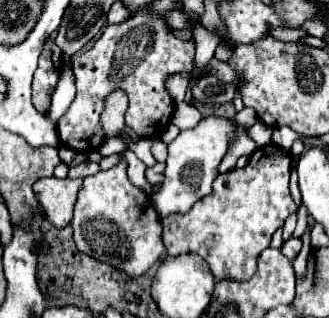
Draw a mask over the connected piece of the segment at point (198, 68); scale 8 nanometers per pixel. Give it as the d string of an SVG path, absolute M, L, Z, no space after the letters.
M199 27L192 31L192 35L196 45L195 52L195 73L192 73L195 78L204 74L204 66L214 57L215 50L221 38L203 27Z

